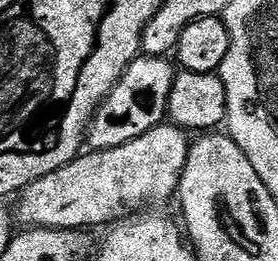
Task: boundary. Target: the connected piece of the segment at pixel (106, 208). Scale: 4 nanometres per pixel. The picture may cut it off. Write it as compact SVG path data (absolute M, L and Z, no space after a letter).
M164 123L153 127L153 131L145 131L145 135L141 135L121 147L84 152L65 167L53 171L53 175L45 175L41 179L37 179L28 189L18 194L18 224L20 221L23 224L20 226L33 229L77 229L87 231L90 230L90 225L107 227L112 223L134 217L137 211L142 210L139 209L142 205L163 207L159 205L165 204L170 197L172 200L178 194L187 156L192 147L192 142L187 141L187 137L188 134L176 125Z

